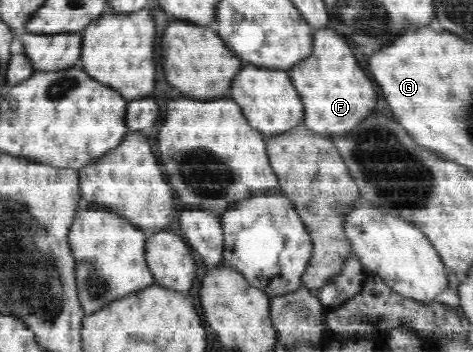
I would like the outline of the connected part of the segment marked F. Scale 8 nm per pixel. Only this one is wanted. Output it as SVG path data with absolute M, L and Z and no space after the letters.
M331 27L314 29L314 51L289 71L295 89L306 106L303 125L321 136L343 136L354 131L375 111L377 85L367 77L355 58L349 43Z

